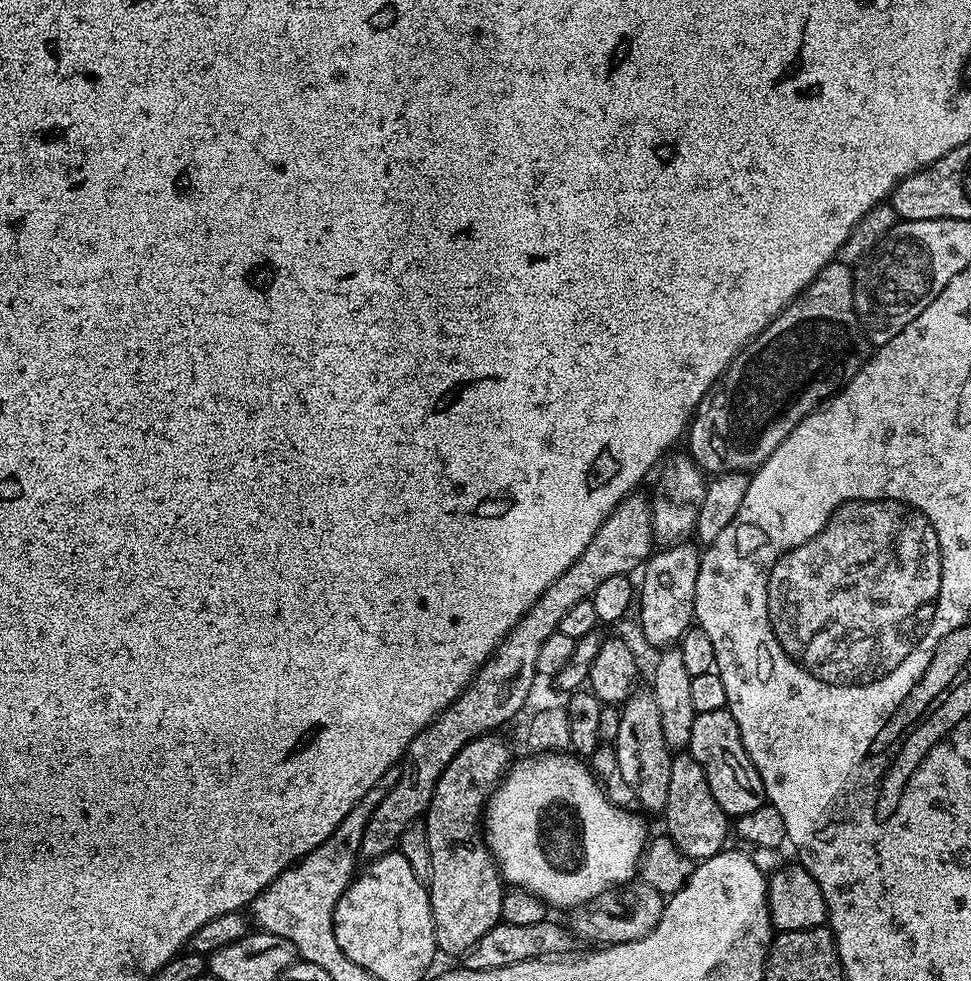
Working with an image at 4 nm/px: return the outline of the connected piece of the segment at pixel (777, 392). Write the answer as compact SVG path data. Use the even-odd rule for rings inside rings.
M833 262L828 264L814 278L814 282L810 282L810 286L804 292L801 292L795 300L788 303L783 310L774 317L769 324L764 327L759 334L752 339L730 362L728 369L723 372L716 385L713 386L711 392L706 393L702 398L702 402L696 408L696 413L692 415L692 423L686 432L687 451L696 459L696 465L704 469L708 474L719 474L721 472L742 472L751 473L757 468L761 468L766 462L766 458L770 458L770 454L774 454L774 450L778 450L778 446L782 446L782 442L794 430L794 426L798 426L798 422L802 422L802 418L806 418L817 408L828 403L837 392L848 385L854 378L854 374L860 372L860 368L868 361L870 355L870 345L868 335L864 332L864 327L860 325L860 319L856 313L854 306L854 282L852 281L854 272L847 263Z

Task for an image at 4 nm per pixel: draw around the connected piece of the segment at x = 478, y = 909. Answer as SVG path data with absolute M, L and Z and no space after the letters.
M500 734L472 740L442 770L442 778L434 786L434 798L423 817L430 838L430 858L434 858L434 878L430 885L432 921L436 927L436 946L443 955L445 952L448 956L463 957L486 930L501 923L506 884L482 835L482 817L488 797L510 767L511 756Z

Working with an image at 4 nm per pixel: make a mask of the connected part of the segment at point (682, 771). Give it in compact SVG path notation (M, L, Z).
M691 754L673 755L670 766L670 790L666 790L666 806L662 819L668 829L666 835L673 840L674 846L693 862L709 860L725 847L724 811L714 802L704 771L698 766Z

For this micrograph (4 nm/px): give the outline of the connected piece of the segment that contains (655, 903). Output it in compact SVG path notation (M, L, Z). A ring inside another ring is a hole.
M629 882L611 888L596 900L591 900L573 911L567 927L577 941L589 940L592 946L621 944L642 938L658 926L658 918L662 918L662 910L666 896L643 882Z

